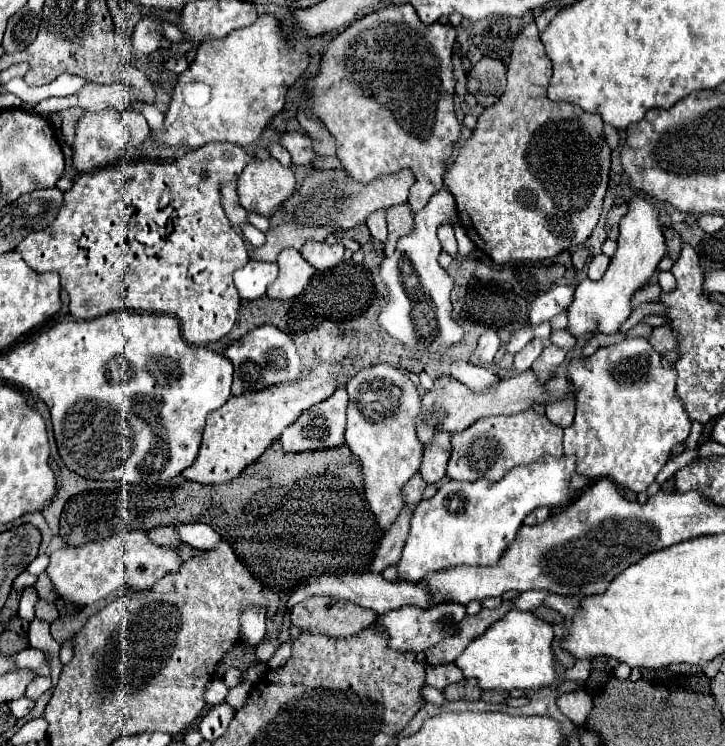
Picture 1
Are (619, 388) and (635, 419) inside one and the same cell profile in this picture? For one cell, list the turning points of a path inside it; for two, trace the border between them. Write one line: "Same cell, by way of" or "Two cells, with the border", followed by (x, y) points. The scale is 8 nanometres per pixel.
Same cell, by way of (631, 420)

